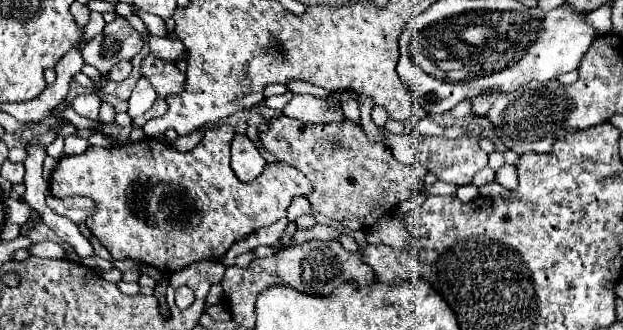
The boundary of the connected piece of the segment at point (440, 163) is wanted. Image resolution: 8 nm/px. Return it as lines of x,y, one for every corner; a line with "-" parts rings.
473,126
465,132
459,140
447,140
443,136
419,136
419,134
407,134
407,136
395,136
385,132
385,144
393,152
393,156
403,164
425,164
429,172
433,172
439,180
451,182
455,186
471,184
477,170
487,166
487,154
479,148
479,126

